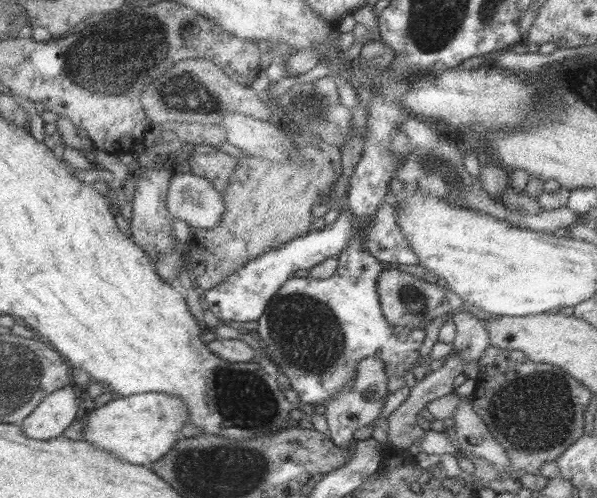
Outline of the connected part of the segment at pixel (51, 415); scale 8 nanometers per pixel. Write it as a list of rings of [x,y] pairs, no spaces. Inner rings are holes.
[[[67,386],[47,396],[34,415],[21,424],[25,433],[30,438],[47,441],[63,436],[79,418],[82,399],[77,390],[78,387]]]

